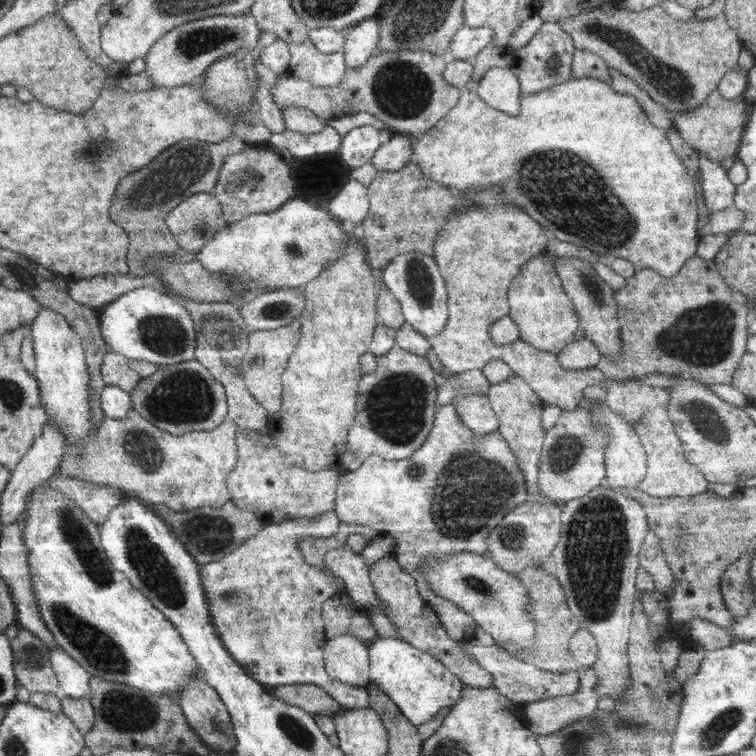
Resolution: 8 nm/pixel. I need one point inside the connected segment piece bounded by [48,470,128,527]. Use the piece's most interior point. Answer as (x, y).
(96, 500)

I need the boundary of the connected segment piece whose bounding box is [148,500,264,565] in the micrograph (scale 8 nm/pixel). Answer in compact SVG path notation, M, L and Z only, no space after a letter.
M230 500L221 507L200 507L189 511L174 512L162 504L149 504L153 511L162 517L162 520L173 531L174 536L186 547L186 550L194 557L194 560L203 565L221 559L226 553L232 552L238 545L241 545L248 537L254 536L263 526L263 522L253 513L236 508Z

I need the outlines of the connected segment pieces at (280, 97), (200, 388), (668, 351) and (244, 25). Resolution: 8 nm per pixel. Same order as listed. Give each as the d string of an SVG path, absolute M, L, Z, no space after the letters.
M425 50L380 52L372 54L363 67L347 68L336 86L314 86L308 80L286 73L278 76L270 87L270 94L281 110L308 109L320 120L369 113L382 121L386 128L418 137L436 126L459 101L462 89L448 84L443 77L448 60L444 55Z
M194 358L167 367L160 367L131 392L133 408L148 422L173 435L192 431L214 430L227 419L225 387Z
M696 254L686 260L684 267L672 278L660 276L655 270L646 268L626 279L625 286L614 292L614 299L622 337L622 362L615 364L601 356L596 366L608 379L630 381L659 372L693 378L706 386L733 385L734 372L747 350L747 328L751 315L746 302L727 285L714 260L706 260Z
M249 12L242 15L216 15L202 17L198 20L188 21L167 32L162 38L159 38L148 51L145 56L146 68L144 71L150 75L152 79L152 88L172 88L188 84L198 78L200 74L205 74L210 64L214 64L216 60L220 60L226 54L234 54L240 48L246 50L246 54L250 50L254 50L258 46L258 40L263 30L258 26L256 18Z

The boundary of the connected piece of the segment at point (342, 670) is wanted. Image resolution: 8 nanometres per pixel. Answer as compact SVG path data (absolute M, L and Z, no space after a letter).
M345 634L327 640L323 658L332 679L351 686L369 684L369 646L358 637Z

